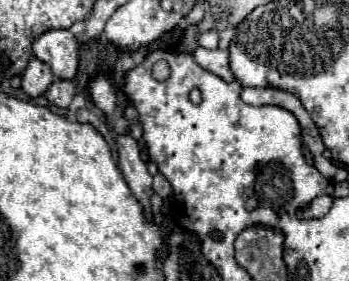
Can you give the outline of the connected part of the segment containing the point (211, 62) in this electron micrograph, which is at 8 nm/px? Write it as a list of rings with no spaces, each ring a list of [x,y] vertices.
[[[197,47],[195,53],[193,53],[193,57],[195,57],[195,61],[203,69],[219,75],[225,81],[233,81],[233,73],[229,71],[229,51],[225,51],[225,49],[205,49],[205,47]]]

